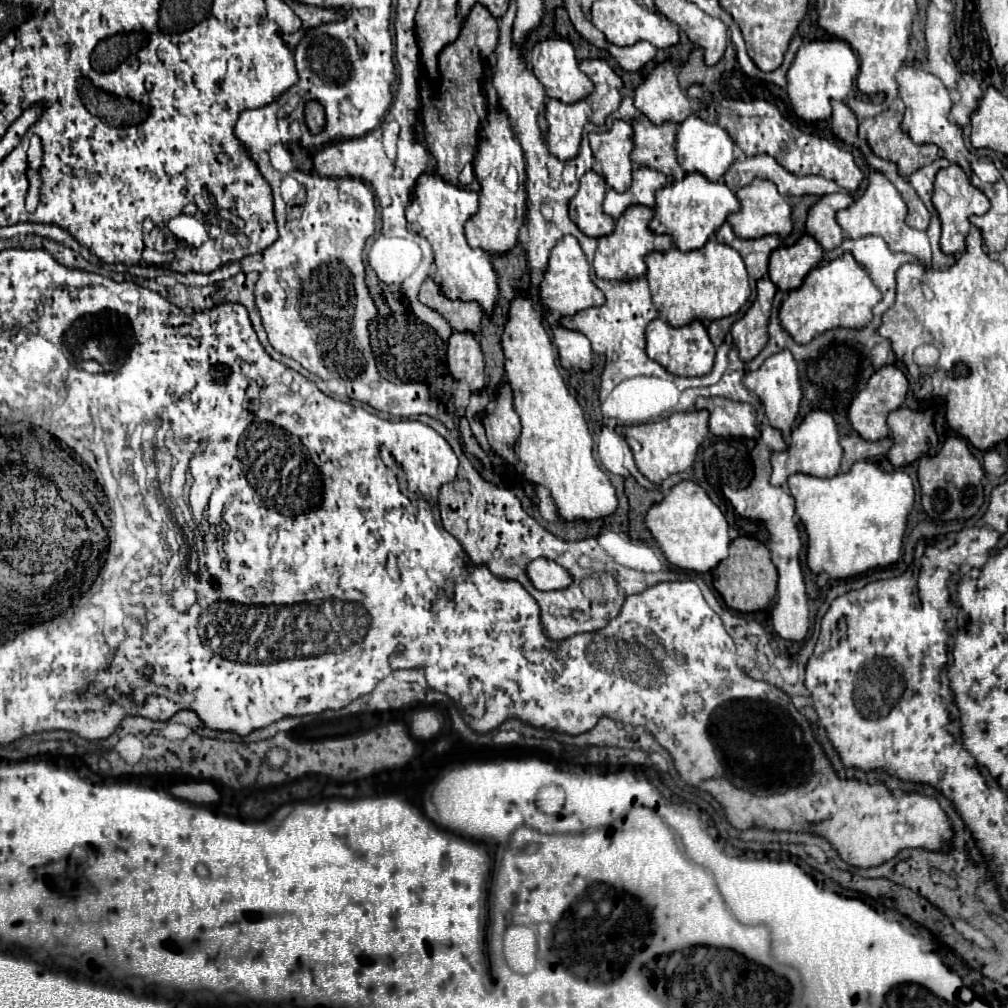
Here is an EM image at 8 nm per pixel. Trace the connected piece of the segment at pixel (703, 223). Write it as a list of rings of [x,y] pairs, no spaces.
[[[686,174],[682,180],[664,186],[656,192],[654,218],[650,230],[654,234],[668,234],[674,246],[682,252],[702,248],[706,240],[724,224],[728,214],[734,214],[740,208],[736,194],[724,182],[708,182],[702,174]]]

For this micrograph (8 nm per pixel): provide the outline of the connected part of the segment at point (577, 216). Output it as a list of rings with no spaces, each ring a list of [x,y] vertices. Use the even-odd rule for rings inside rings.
[[[590,170],[580,178],[580,190],[570,200],[572,222],[590,238],[602,238],[614,232],[614,220],[602,212],[604,194],[604,178]]]

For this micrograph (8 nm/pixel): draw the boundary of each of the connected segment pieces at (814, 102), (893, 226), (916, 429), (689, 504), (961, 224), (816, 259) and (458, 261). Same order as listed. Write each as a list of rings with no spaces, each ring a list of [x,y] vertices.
[[[818,40],[802,44],[786,74],[792,110],[802,120],[826,120],[832,114],[832,100],[844,100],[858,76],[858,58],[844,40]]]
[[[871,171],[868,175],[868,186],[864,196],[858,198],[846,210],[840,210],[836,220],[844,232],[844,238],[880,236],[880,238],[884,238],[884,242],[888,244],[888,248],[892,252],[908,252],[918,258],[918,264],[922,264],[924,268],[930,268],[932,250],[930,250],[930,240],[928,240],[926,232],[906,226],[904,218],[906,218],[906,204],[904,204],[902,196],[898,194],[898,190],[892,186],[892,182],[886,176],[882,176],[880,172]]]
[[[898,408],[888,414],[888,428],[894,440],[892,448],[888,450],[888,460],[892,466],[902,468],[928,454],[928,438],[936,446],[932,414],[932,410],[912,412],[908,408]]]
[[[692,480],[676,484],[662,502],[654,504],[646,514],[646,526],[668,562],[678,568],[708,572],[728,556],[728,522],[720,508]]]
[[[950,164],[948,168],[942,168],[936,174],[934,180],[934,192],[932,192],[932,204],[938,210],[940,222],[942,222],[942,236],[940,236],[940,250],[944,254],[956,254],[956,252],[964,252],[966,244],[966,234],[970,228],[970,216],[972,214],[986,214],[990,208],[988,198],[976,188],[972,186],[970,178],[964,174],[964,170],[958,164]]]
[[[804,236],[790,248],[778,248],[770,256],[770,280],[782,290],[790,292],[802,286],[804,278],[822,260],[822,248],[814,238]]]
[[[424,174],[414,188],[414,198],[406,208],[406,218],[410,230],[424,236],[432,250],[436,262],[434,282],[440,286],[442,296],[450,300],[478,302],[486,316],[492,314],[498,298],[498,282],[496,272],[492,268],[490,256],[484,250],[472,250],[464,236],[464,224],[478,212],[478,194],[468,192],[464,188],[452,186],[438,176]]]

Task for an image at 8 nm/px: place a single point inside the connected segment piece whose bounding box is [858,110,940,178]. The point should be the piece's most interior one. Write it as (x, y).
(883, 133)

